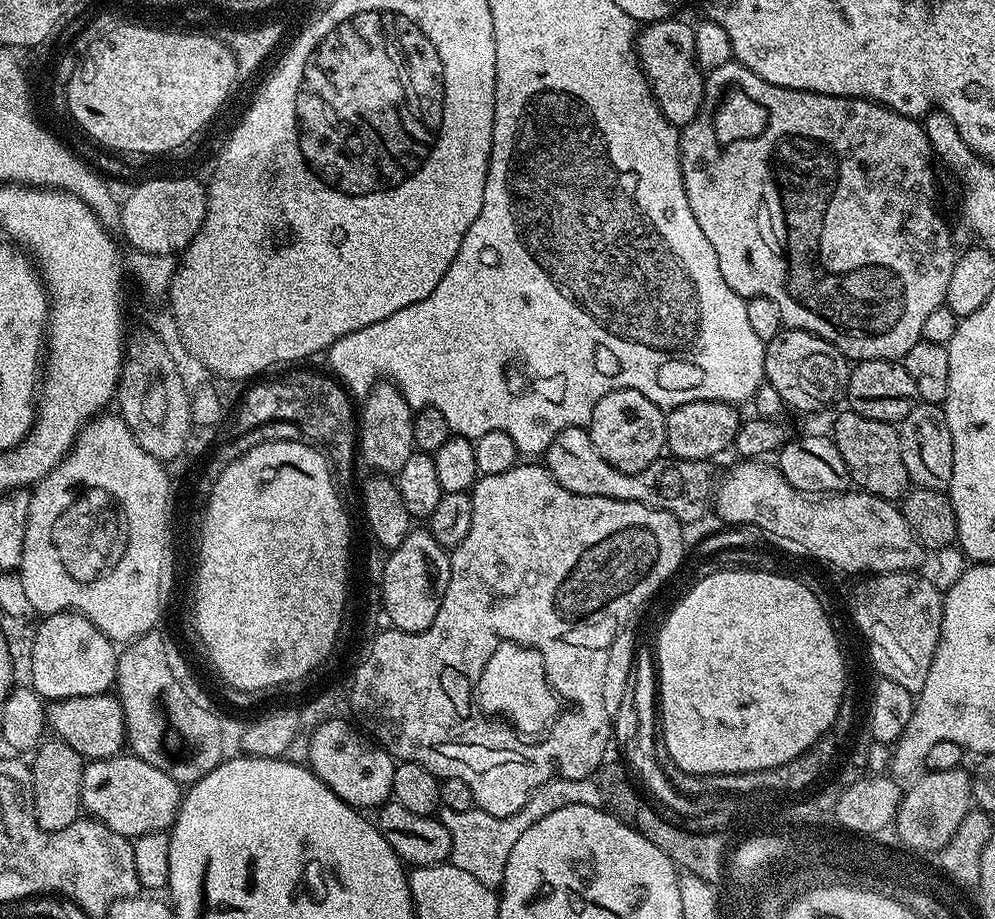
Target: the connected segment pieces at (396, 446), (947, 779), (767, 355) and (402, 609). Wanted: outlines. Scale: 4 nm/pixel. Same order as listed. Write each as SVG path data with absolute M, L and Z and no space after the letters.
M378 382L369 390L367 396L363 397L361 407L358 412L358 456L362 461L372 467L371 471L376 474L396 477L402 470L402 466L406 466L406 458L410 458L416 448L414 442L414 415L413 408L408 405L406 398L402 398L400 391L396 389L395 384L391 382Z
M967 767L954 770L925 771L924 777L905 791L900 797L900 809L896 811L894 829L900 835L899 843L905 849L917 847L935 847L943 844L953 828L962 826L962 818L973 807L972 778Z
M785 327L774 339L764 345L764 378L782 394L789 409L816 412L824 408L848 386L850 361L830 342L806 330Z
M414 530L402 542L402 546L391 549L387 553L384 577L381 582L382 612L388 615L388 624L400 632L421 632L438 618L438 606L442 606L442 598L446 594L446 586L452 577L452 557L449 549L444 548L427 530Z

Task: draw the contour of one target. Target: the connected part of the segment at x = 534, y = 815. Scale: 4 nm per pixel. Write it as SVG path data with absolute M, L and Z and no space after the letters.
M553 778L545 784L538 785L529 795L522 810L509 816L486 814L475 806L469 806L469 808L444 806L439 809L438 819L446 826L446 830L450 830L450 846L452 847L450 863L458 866L458 870L466 870L466 874L478 878L478 882L482 882L482 886L496 890L504 880L506 858L510 858L510 850L514 850L514 842L518 842L518 838L522 838L522 833L530 830L530 826L534 826L534 822L546 818L546 814L554 814L554 810L562 810L562 806L587 804L599 808L603 803L600 785L595 779L571 781Z

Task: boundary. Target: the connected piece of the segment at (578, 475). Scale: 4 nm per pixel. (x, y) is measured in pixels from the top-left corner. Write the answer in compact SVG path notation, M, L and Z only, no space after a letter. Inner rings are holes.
M587 427L567 428L559 432L552 445L542 454L542 464L563 488L570 490L570 494L638 502L669 512L684 526L702 519L714 504L713 465L709 461L661 458L646 466L646 470L623 472L610 466L610 462L606 462L606 458L594 450Z

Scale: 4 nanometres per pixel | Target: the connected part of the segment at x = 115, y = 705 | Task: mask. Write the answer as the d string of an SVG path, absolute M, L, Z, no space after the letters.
M112 694L53 700L46 708L46 724L51 731L52 728L56 731L53 732L55 739L74 746L85 761L119 756L126 744L124 710L119 699Z

